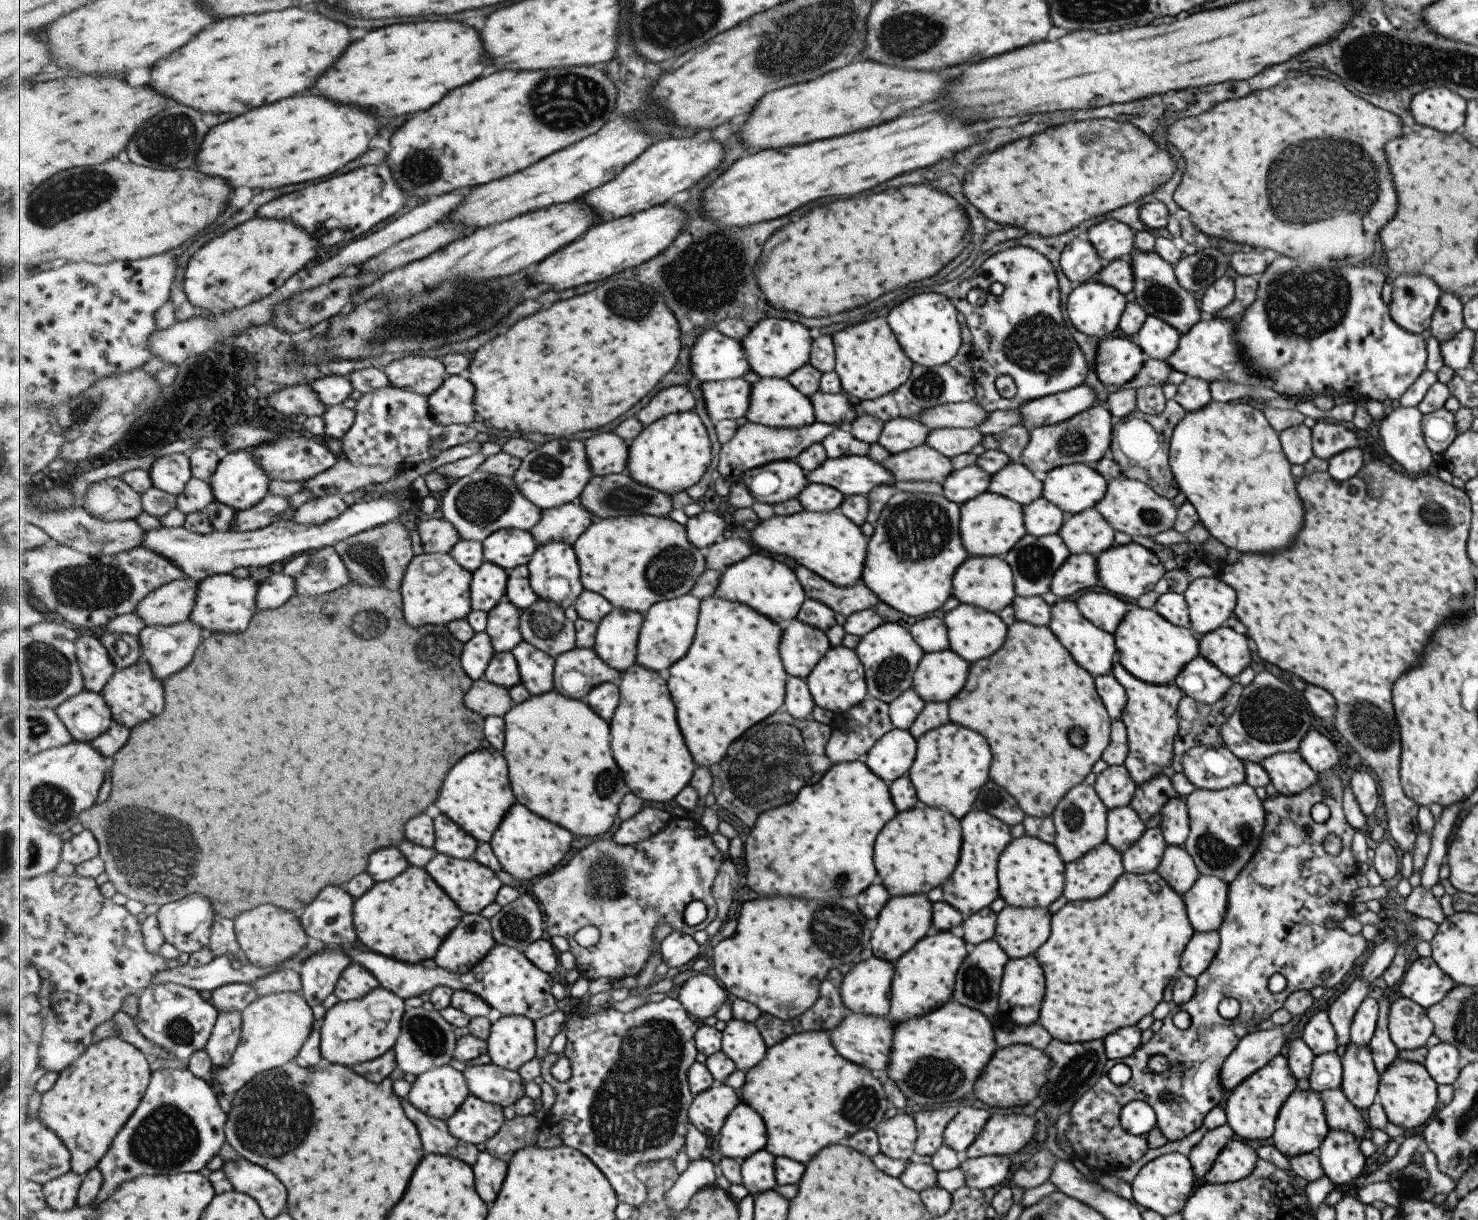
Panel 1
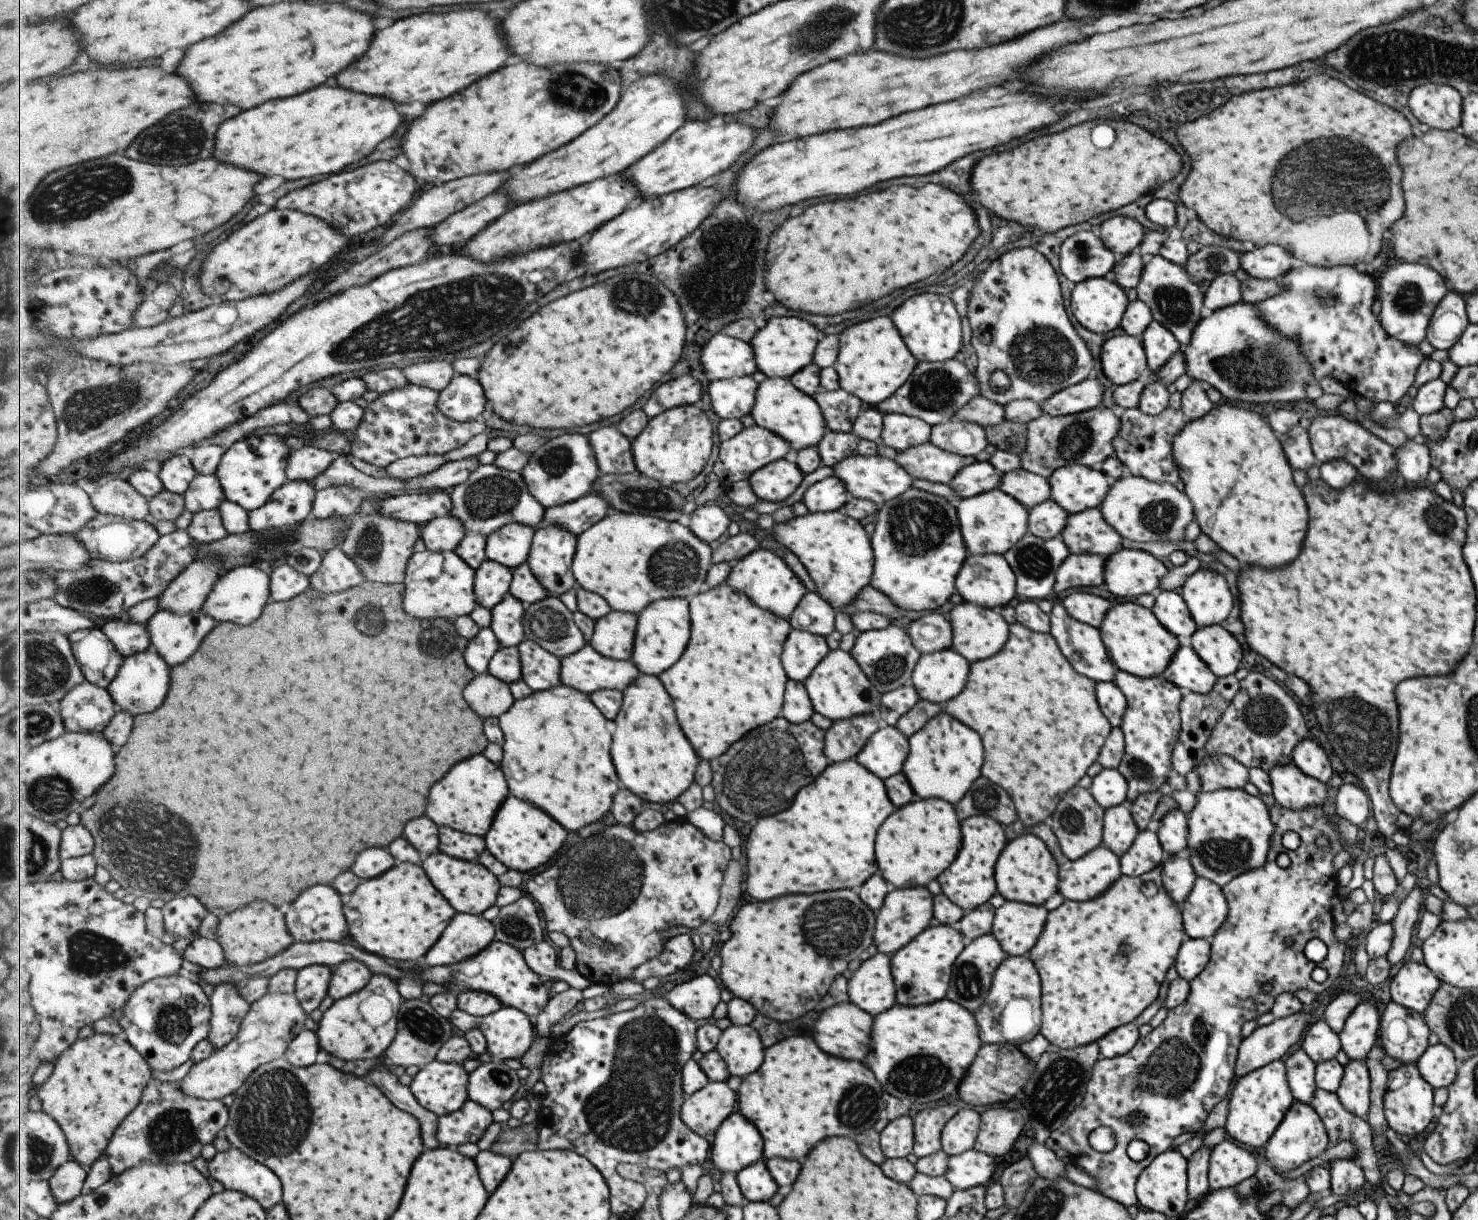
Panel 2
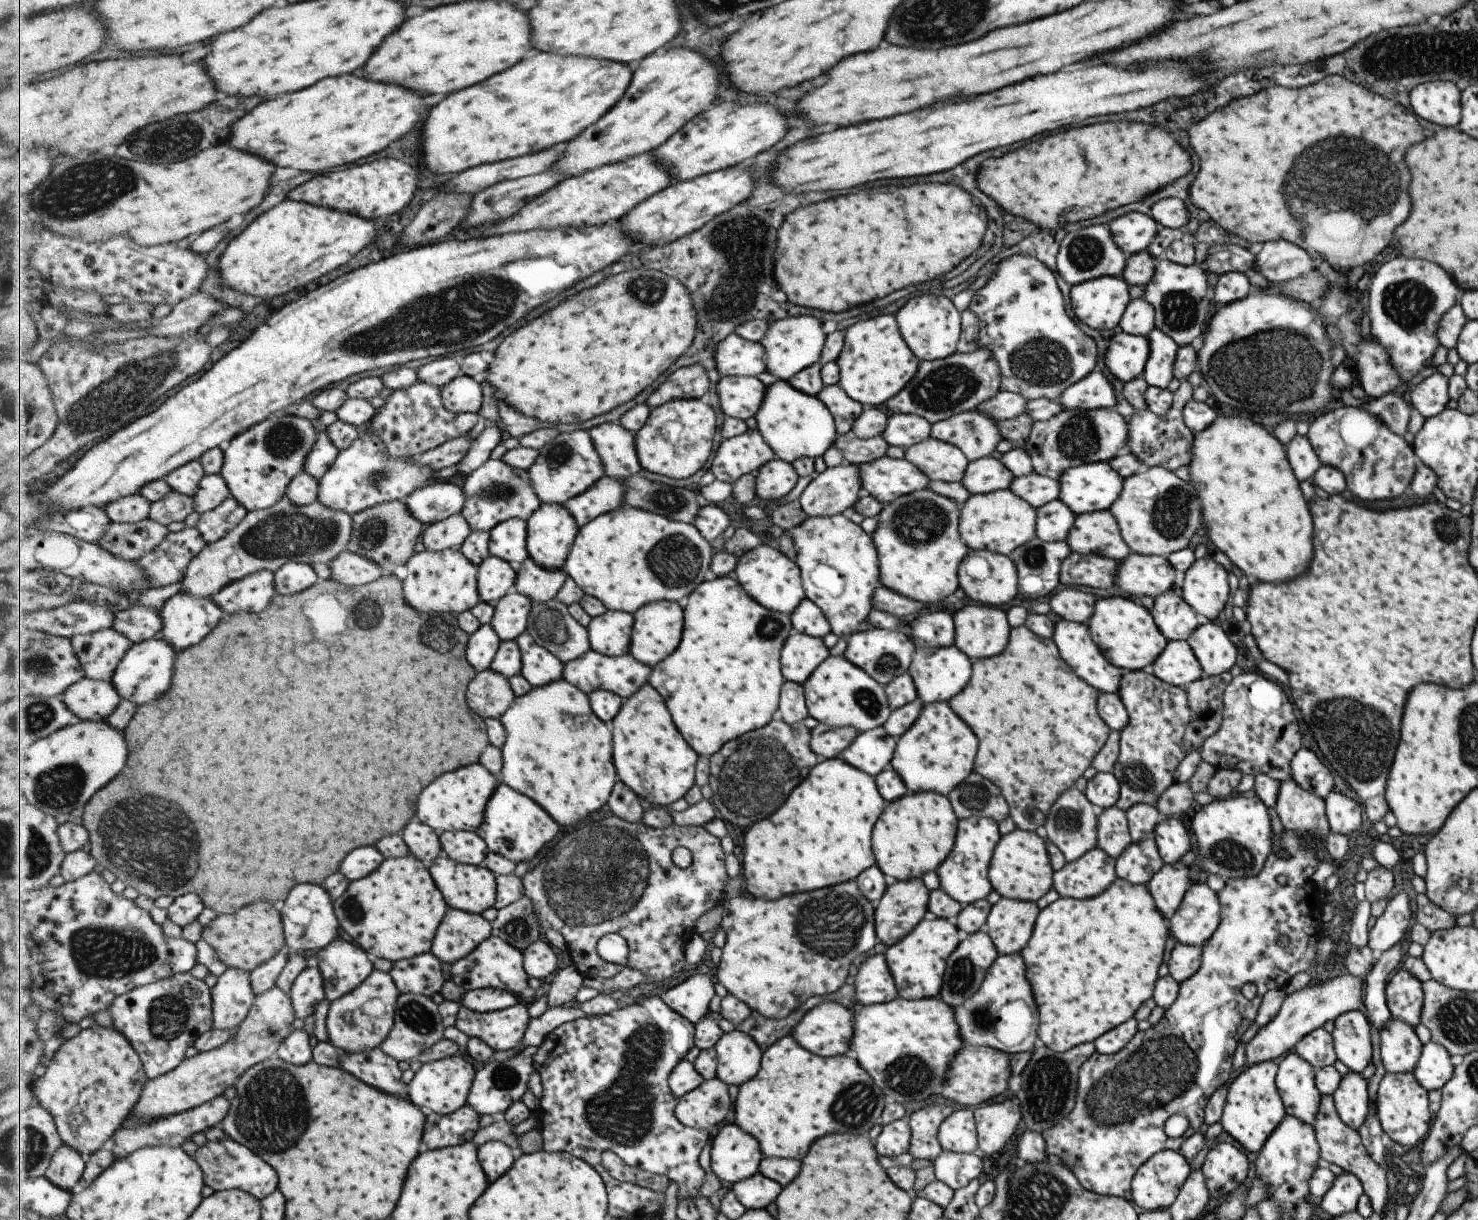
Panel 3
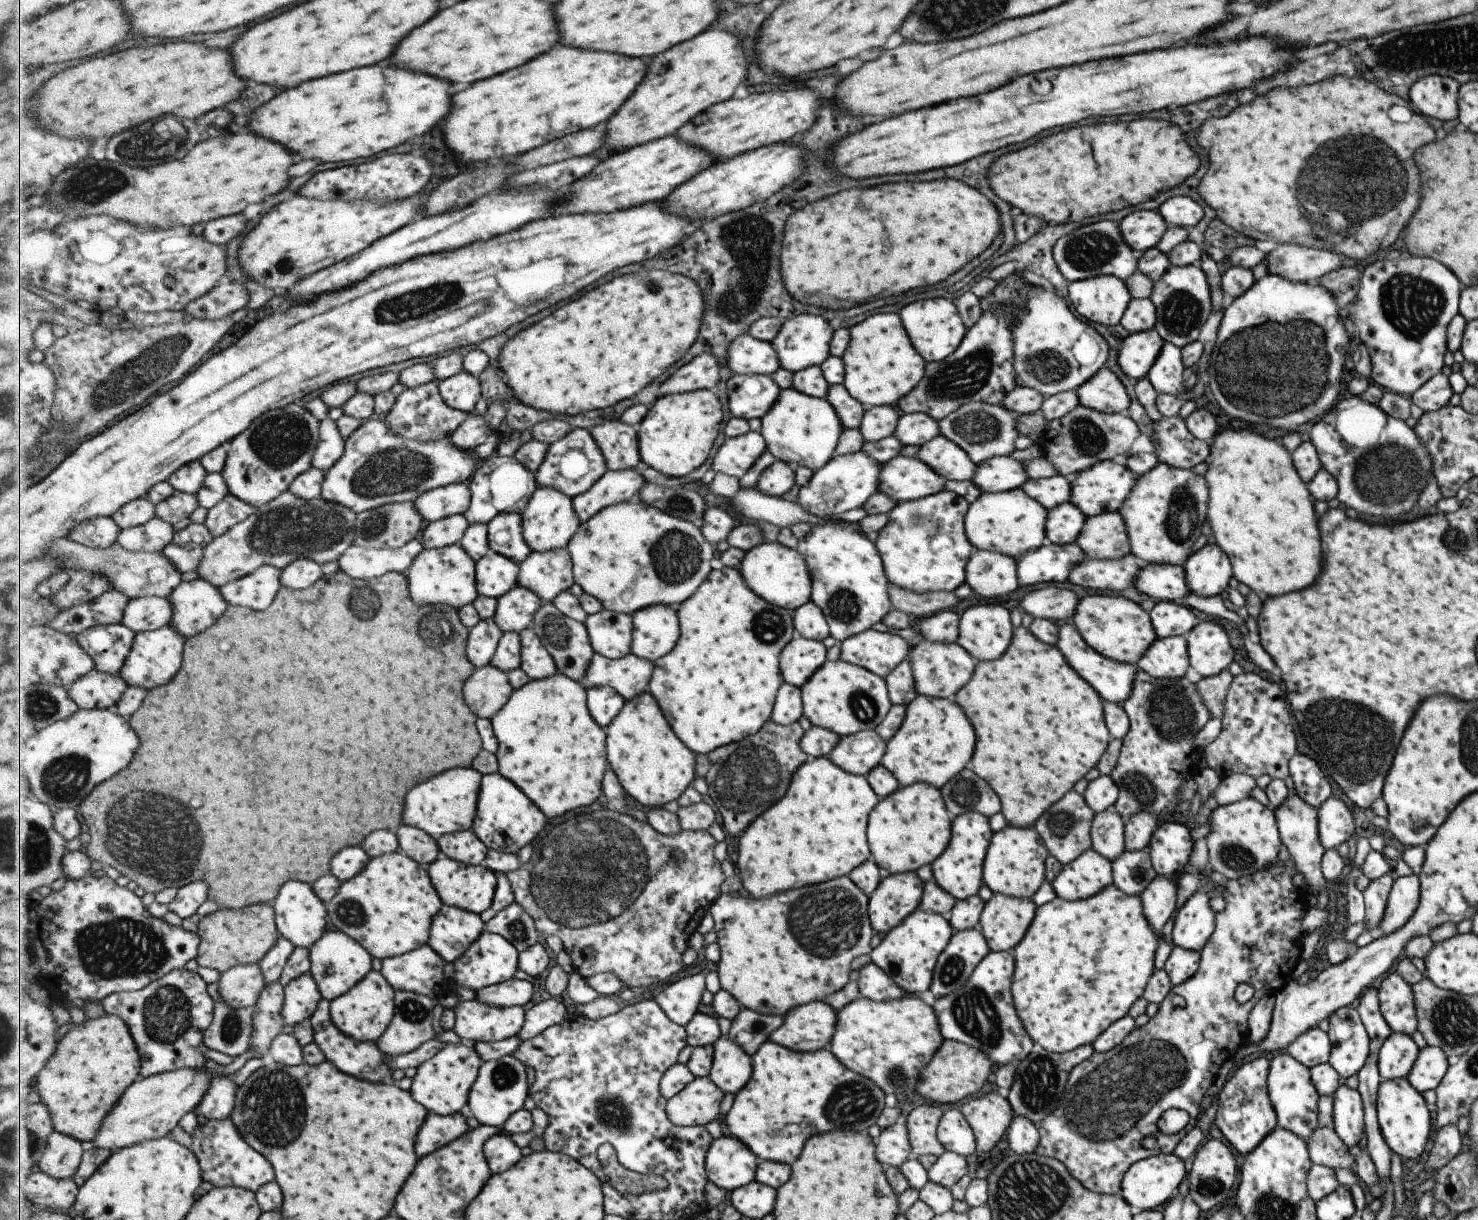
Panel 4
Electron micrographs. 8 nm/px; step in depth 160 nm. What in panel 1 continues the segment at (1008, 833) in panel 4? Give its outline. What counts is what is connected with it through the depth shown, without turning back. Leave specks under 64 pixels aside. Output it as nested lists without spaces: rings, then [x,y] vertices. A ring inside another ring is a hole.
[[[1027,835],[1011,839],[996,864],[998,896],[1012,907],[1046,907],[1062,895],[1064,862],[1049,843]]]

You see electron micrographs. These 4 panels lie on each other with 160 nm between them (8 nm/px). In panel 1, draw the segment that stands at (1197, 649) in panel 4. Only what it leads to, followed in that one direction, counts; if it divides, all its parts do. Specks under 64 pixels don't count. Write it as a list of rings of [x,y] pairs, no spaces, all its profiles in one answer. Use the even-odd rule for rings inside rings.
[[[1225,625],[1199,639],[1198,655],[1230,679],[1236,677],[1251,660],[1245,634],[1238,634]]]

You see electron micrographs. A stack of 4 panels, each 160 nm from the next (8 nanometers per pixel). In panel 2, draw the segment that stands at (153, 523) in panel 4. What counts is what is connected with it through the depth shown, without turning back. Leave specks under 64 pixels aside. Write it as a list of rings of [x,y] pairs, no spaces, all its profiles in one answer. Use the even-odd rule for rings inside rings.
[[[97,513],[76,534],[76,537],[88,548],[93,559],[108,561],[128,561],[141,558],[160,539],[159,532],[153,524],[139,519],[126,519],[122,516],[110,515],[108,517]]]

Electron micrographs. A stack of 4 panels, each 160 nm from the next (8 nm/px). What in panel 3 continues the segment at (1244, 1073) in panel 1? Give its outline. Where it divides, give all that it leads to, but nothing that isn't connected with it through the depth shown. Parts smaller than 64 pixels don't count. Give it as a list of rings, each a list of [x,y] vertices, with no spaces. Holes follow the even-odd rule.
[[[1343,974],[1332,980],[1319,982],[1304,989],[1286,995],[1278,1013],[1265,1026],[1259,1027],[1244,1047],[1245,1066],[1275,1060],[1287,1054],[1308,1032],[1322,1027],[1327,1020],[1333,1020],[1347,1011],[1363,1010],[1361,1008],[1363,979],[1351,974]]]

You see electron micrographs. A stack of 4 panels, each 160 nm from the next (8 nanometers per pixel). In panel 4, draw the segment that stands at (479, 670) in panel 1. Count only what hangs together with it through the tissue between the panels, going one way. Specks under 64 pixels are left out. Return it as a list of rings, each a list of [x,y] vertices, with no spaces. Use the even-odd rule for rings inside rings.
[[[494,618],[482,620],[470,629],[466,646],[468,659],[476,668],[491,665],[503,636],[504,632]]]

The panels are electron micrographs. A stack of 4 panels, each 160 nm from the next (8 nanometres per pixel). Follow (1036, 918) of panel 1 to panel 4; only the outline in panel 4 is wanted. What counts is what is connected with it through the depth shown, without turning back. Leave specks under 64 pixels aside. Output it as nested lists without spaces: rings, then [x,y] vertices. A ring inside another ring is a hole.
[[[993,893],[992,897],[988,901],[984,902],[977,924],[980,933],[988,944],[989,950],[1011,952],[1012,948],[1021,940],[1021,938],[1023,938],[1029,923],[1032,921],[1035,909],[1036,906],[1033,901],[1031,901],[1031,898],[1017,898]]]

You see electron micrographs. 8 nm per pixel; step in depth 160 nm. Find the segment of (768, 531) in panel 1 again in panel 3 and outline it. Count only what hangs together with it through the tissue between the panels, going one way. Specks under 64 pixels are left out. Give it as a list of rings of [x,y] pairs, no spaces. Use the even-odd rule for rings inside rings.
[[[841,513],[826,517],[806,517],[801,524],[791,527],[788,531],[785,531],[788,537],[791,539],[791,542],[794,544],[795,549],[795,560],[794,563],[797,565],[797,568],[801,568],[800,576],[805,576],[805,590],[804,592],[809,592],[809,600],[821,609],[821,612],[825,615],[827,622],[830,624],[830,632],[835,634],[838,638],[843,636],[849,636],[859,622],[866,620],[867,613],[872,609],[872,592],[873,589],[880,584],[878,579],[879,569],[878,569],[878,558],[876,550],[874,549],[872,543],[872,537],[868,536],[866,532],[863,532],[863,529],[853,523],[851,520],[847,519],[847,513]]]

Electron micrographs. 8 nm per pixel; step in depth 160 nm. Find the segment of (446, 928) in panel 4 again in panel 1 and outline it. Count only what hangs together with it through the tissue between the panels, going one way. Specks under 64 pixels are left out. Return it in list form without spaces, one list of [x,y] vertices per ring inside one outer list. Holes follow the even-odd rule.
[[[465,913],[460,926],[445,939],[434,958],[437,966],[452,973],[468,973],[496,947],[492,919]]]

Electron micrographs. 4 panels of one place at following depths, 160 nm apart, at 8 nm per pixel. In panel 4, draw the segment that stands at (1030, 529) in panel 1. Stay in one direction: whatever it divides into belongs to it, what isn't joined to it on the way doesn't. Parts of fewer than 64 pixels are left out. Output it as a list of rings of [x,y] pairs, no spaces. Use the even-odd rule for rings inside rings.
[[[1069,501],[1046,510],[1044,533],[1047,543],[1066,545],[1076,540],[1086,516]]]

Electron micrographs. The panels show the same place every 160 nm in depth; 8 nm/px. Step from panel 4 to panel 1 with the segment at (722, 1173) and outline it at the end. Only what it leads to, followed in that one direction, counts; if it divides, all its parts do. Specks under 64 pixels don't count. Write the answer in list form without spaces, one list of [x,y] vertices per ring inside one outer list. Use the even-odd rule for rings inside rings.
[[[744,1100],[729,1115],[720,1134],[719,1152],[723,1157],[744,1161],[768,1146],[768,1128],[761,1113]]]

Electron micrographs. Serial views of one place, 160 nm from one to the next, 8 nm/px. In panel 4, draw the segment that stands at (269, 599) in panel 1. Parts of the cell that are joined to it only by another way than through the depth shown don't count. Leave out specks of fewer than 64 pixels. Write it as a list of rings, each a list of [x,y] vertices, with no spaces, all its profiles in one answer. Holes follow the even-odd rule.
[[[311,559],[294,560],[281,573],[283,587],[305,590],[312,587],[322,576],[323,566]]]

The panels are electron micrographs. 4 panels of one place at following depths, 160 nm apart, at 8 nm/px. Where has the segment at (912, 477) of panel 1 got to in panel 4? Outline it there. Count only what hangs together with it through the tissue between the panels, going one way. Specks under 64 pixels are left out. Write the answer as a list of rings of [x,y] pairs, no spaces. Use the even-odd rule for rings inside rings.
[[[939,434],[921,445],[914,457],[947,481],[969,481],[977,468],[956,444]]]

